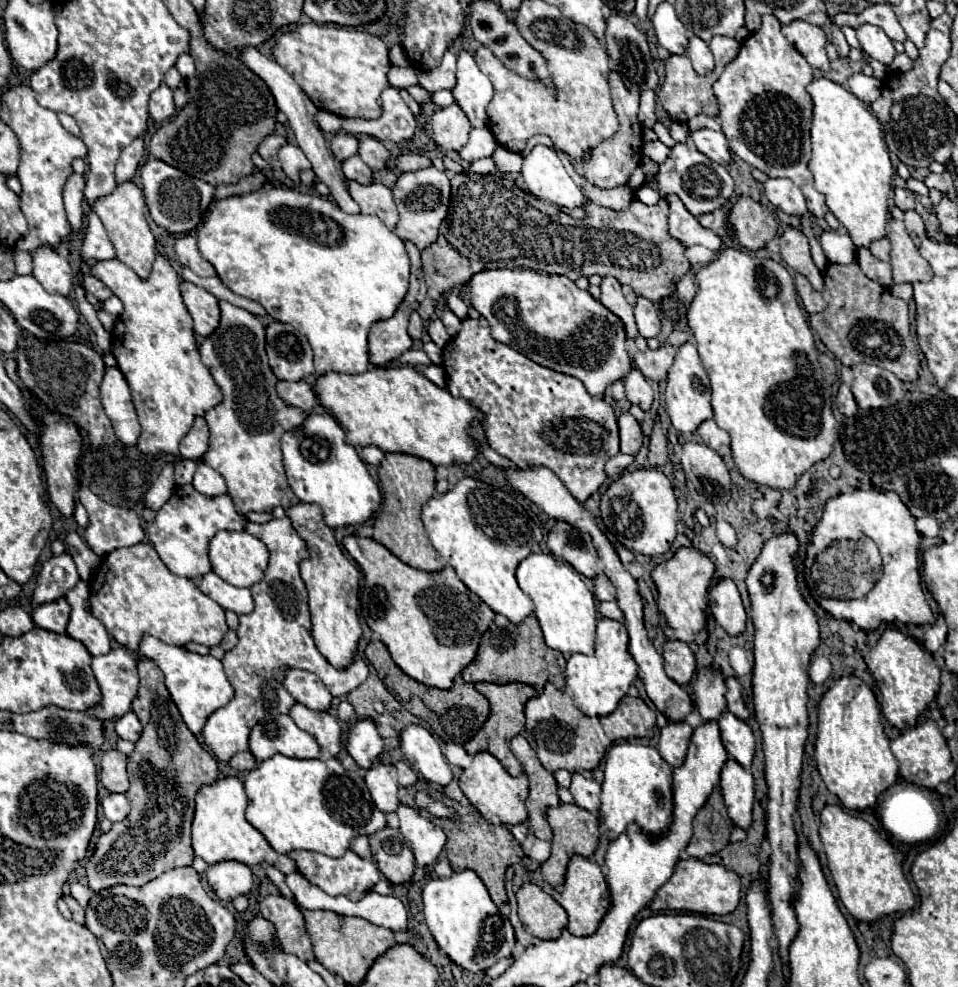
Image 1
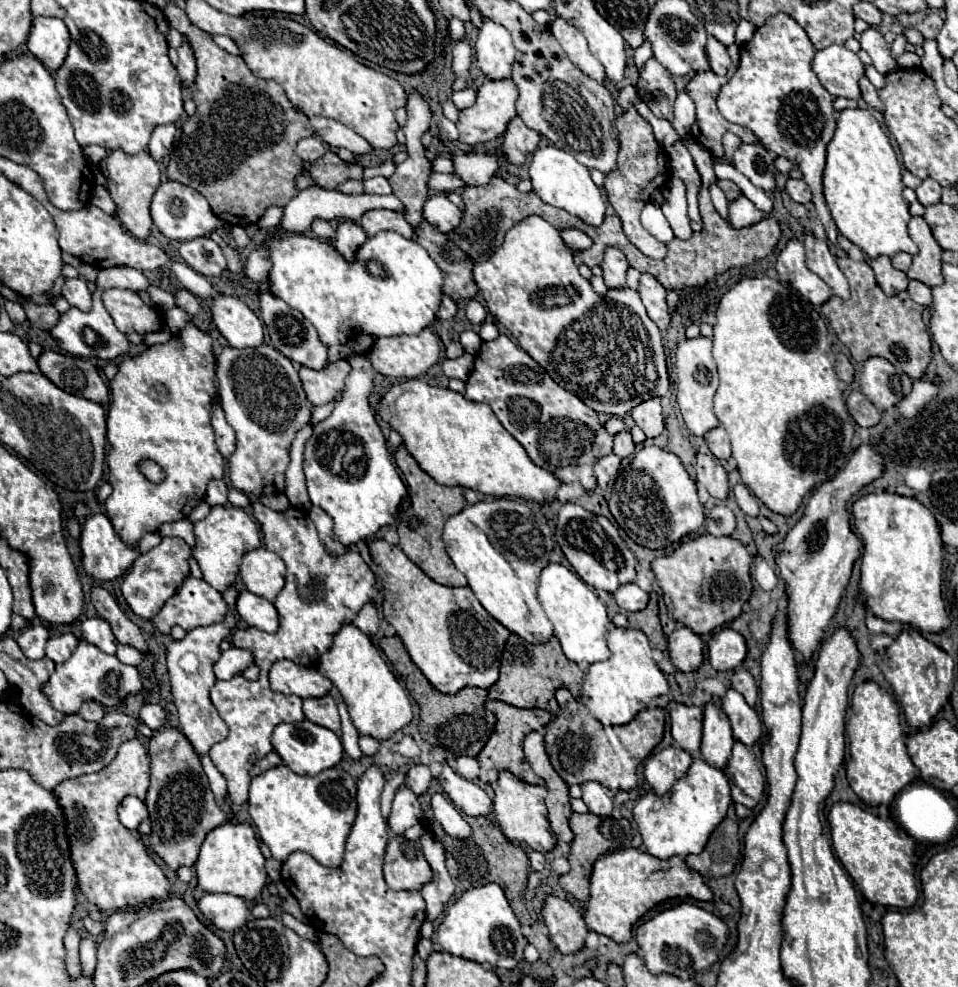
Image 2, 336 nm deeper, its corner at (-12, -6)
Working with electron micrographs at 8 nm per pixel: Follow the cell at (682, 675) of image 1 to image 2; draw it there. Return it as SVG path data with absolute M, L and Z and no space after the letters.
M678 626L668 636L670 660L682 672L692 672L692 670L696 670L702 664L702 648L704 648L704 644L702 644L700 636L694 634L686 626Z

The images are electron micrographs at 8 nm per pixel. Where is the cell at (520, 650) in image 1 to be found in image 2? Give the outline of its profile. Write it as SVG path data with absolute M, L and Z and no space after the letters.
M512 634L504 648L500 678L488 690L488 698L502 700L516 708L542 708L556 716L556 714L560 714L560 706L554 698L554 692L558 688L568 688L574 694L574 698L580 698L582 680L584 680L584 672L580 670L580 666L576 662L570 662L564 656L558 638L550 638L550 642L536 646L536 644L522 640L520 636Z

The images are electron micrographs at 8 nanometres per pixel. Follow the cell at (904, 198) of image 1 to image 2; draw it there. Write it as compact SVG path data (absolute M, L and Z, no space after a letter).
M926 178L926 180L922 180L922 184L916 188L916 194L918 194L920 204L930 206L930 204L934 204L934 202L940 202L942 186L940 186L936 180Z

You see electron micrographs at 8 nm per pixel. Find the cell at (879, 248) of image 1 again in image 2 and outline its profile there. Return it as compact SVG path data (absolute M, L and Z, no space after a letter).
M898 252L896 256L892 256L892 266L902 270L902 272L908 272L910 264L912 264L912 256L906 254L906 252Z

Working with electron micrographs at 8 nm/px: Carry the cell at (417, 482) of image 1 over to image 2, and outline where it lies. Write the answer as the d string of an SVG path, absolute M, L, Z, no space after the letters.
M404 444L400 448L396 448L394 460L396 460L398 468L402 470L406 482L408 482L408 492L410 492L410 500L412 500L410 510L398 522L398 536L400 536L400 546L402 546L404 554L416 566L420 566L434 582L444 584L444 586L466 586L464 574L456 570L456 566L452 564L452 560L444 548L444 542L442 542L442 530L444 530L446 518L458 514L466 506L462 488L460 486L450 488L450 486L438 484L432 476L428 476L418 466L418 462L410 456L410 452L406 450Z

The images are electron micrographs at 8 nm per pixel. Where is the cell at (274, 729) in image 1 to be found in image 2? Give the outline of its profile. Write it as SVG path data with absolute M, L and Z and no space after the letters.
M302 720L296 724L278 724L272 734L272 744L276 752L282 756L284 764L296 774L304 774L304 776L316 776L322 770L336 766L344 756L340 738L332 730L308 720Z

